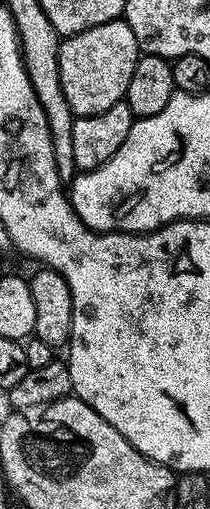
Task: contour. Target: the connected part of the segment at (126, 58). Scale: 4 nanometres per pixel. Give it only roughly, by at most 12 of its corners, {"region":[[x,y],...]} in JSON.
{"region":[[126,20],[67,35],[62,92],[73,114],[125,101],[141,56]]}

